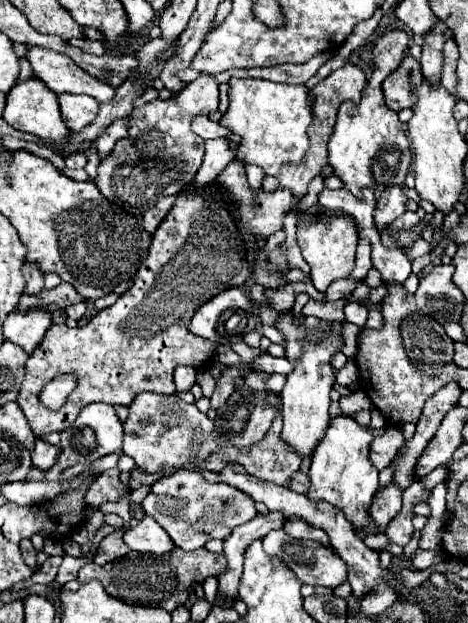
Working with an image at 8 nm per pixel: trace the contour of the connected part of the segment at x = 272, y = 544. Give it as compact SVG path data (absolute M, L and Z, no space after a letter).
M283 529L277 531L269 531L263 539L263 547L269 555L279 557L295 575L301 583L307 585L323 585L323 587L331 587L335 589L337 585L345 583L349 579L349 571L347 571L347 563L335 553L335 549L325 547L321 543L315 541L295 541L289 539L289 535L283 533Z

